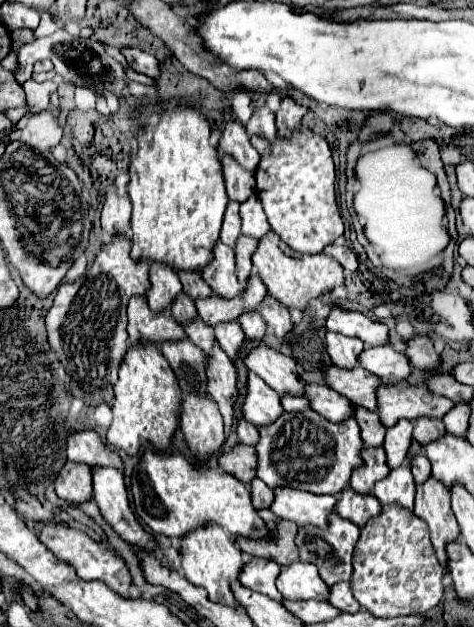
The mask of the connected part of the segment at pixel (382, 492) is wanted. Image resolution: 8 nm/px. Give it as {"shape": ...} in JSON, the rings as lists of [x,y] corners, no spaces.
{"shape":[[[405,462],[405,466],[399,466],[397,470],[391,470],[389,478],[383,478],[381,482],[377,482],[373,492],[375,492],[373,496],[383,506],[397,504],[397,506],[403,506],[407,510],[413,510],[413,500],[415,500],[417,486],[413,482],[409,462]]]}

